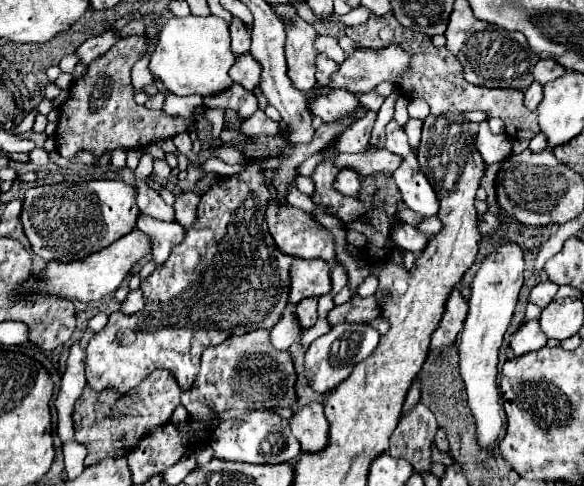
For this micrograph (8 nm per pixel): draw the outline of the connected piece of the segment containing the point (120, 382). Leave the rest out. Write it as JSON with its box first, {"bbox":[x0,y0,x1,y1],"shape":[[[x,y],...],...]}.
{"bbox":[85,164,293,394],"shape":[[[245,164],[239,174],[213,182],[211,188],[201,194],[197,222],[187,228],[183,242],[173,248],[167,264],[155,268],[155,272],[141,284],[147,300],[145,308],[131,316],[123,312],[111,314],[107,326],[91,338],[85,350],[85,376],[93,390],[115,388],[121,394],[127,394],[157,368],[169,370],[179,388],[189,390],[199,374],[199,358],[205,348],[221,344],[225,338],[253,332],[255,328],[271,330],[277,324],[279,314],[287,306],[289,268],[293,260],[275,248],[269,234],[265,210],[271,194],[263,172],[265,168],[259,164]]]}

